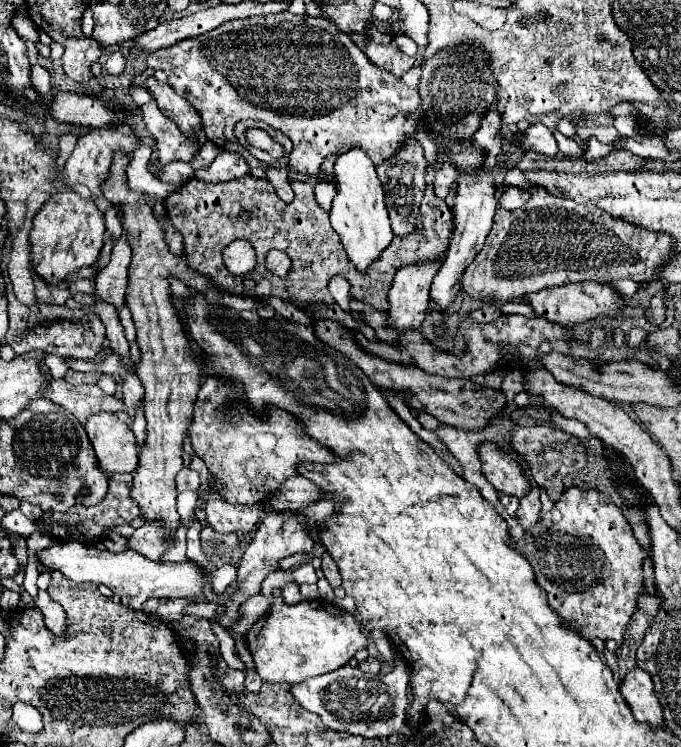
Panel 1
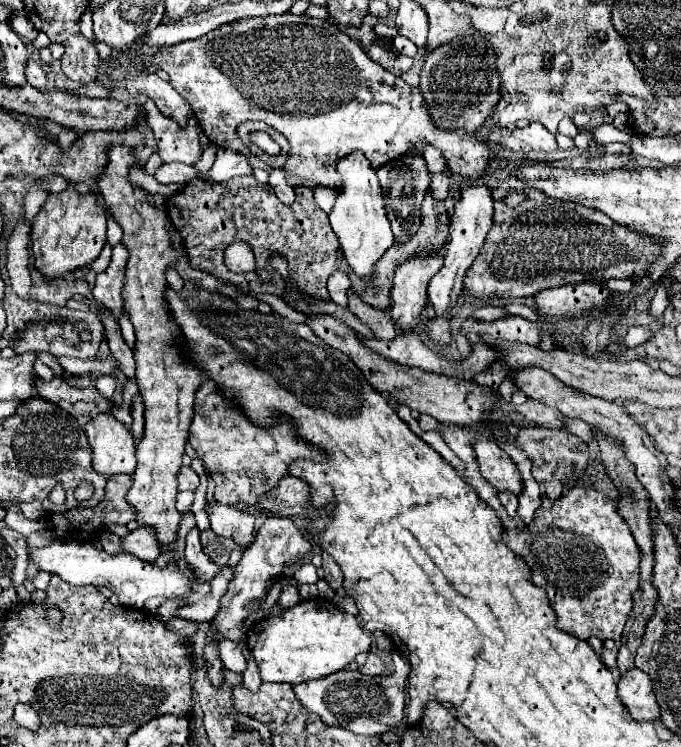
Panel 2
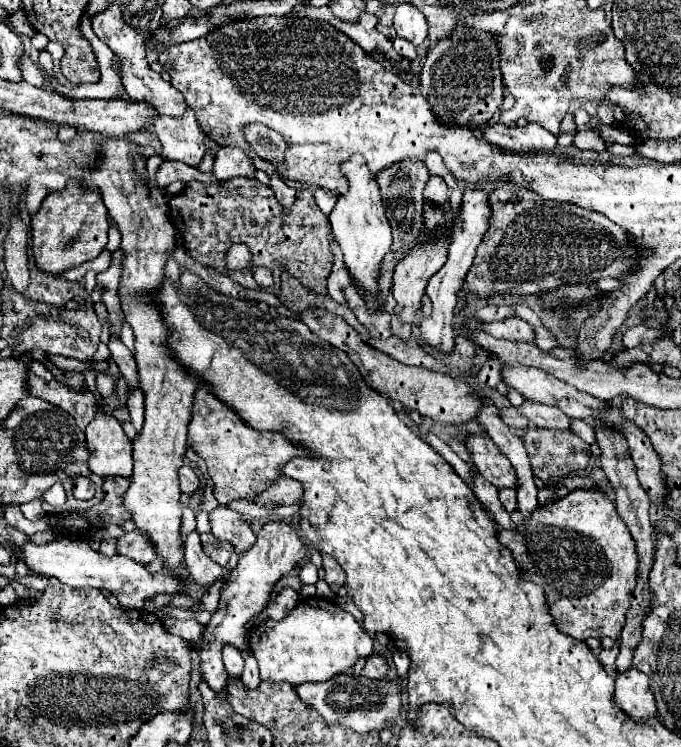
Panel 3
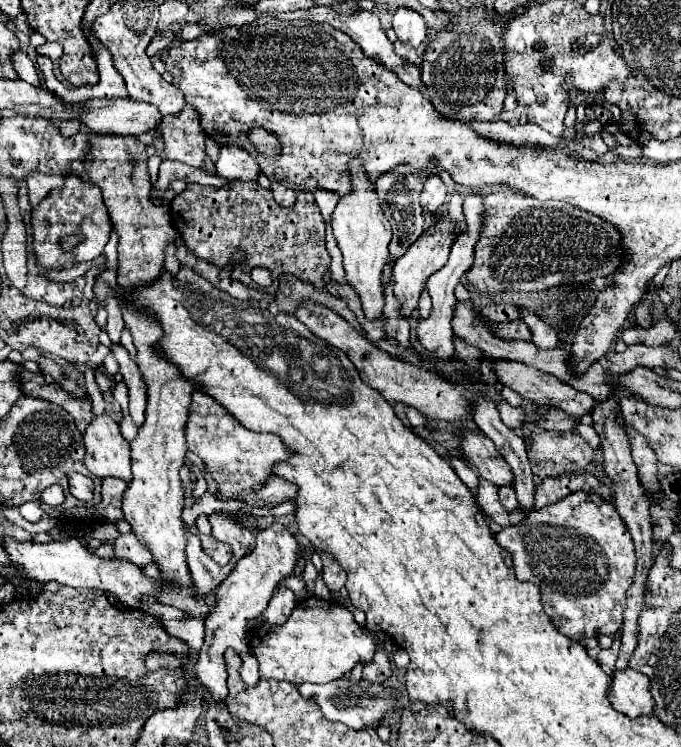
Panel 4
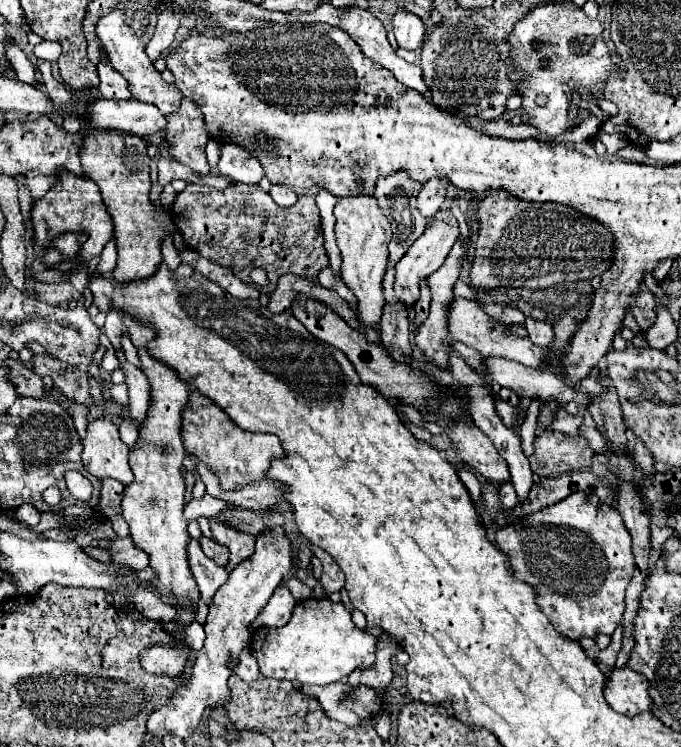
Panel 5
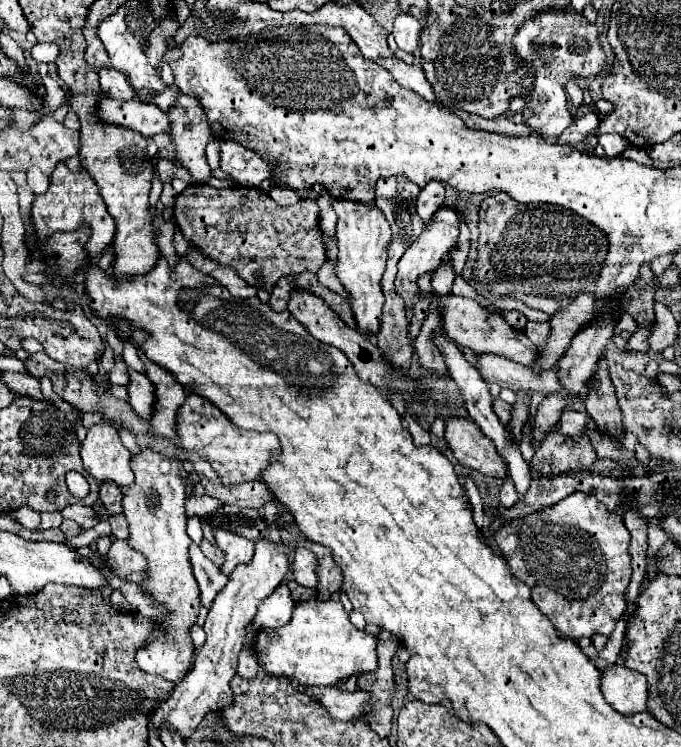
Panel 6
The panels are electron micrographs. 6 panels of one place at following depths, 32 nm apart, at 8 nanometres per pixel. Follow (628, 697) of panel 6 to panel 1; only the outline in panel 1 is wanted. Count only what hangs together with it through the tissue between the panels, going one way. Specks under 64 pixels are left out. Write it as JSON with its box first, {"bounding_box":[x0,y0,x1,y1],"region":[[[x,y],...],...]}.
{"bounding_box":[620,668,664,730],"region":[[[642,668],[628,672],[628,676],[620,684],[620,692],[624,700],[630,704],[638,722],[646,722],[654,730],[664,728],[664,710],[654,694],[652,676],[648,672],[644,672]]]}

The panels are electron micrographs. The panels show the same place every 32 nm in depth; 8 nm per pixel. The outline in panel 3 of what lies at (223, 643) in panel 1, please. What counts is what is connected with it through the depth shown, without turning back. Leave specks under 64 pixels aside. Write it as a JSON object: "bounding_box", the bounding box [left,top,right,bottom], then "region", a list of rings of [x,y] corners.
{"bounding_box":[222,644,244,678],"region":[[[226,644],[222,650],[222,660],[224,660],[226,672],[230,672],[230,678],[240,678],[242,670],[244,670],[244,658],[242,658],[240,650]]]}

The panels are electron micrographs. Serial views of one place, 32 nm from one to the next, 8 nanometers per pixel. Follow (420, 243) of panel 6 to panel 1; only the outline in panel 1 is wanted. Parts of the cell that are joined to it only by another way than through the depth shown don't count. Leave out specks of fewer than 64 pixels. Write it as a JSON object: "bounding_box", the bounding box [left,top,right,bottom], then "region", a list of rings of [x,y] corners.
{"bounding_box":[388,264,440,332],"region":[[[410,264],[396,272],[388,292],[388,326],[398,332],[418,330],[430,308],[430,286],[440,264]]]}

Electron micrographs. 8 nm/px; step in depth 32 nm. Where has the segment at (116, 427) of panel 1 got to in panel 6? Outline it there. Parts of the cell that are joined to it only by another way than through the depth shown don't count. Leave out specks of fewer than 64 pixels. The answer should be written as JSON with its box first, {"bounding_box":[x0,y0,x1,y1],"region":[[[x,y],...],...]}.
{"bounding_box":[82,420,134,488],"region":[[[100,420],[98,424],[88,428],[88,436],[82,442],[82,462],[90,476],[98,482],[114,480],[122,488],[130,486],[134,474],[130,470],[130,452],[120,442],[116,426],[108,420]]]}

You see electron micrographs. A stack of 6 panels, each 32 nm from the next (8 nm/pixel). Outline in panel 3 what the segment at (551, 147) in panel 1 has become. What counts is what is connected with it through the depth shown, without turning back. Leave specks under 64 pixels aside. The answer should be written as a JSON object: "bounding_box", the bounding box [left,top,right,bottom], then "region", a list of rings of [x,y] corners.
{"bounding_box":[480,124,556,152],"region":[[[488,124],[480,126],[484,132],[484,138],[500,148],[514,150],[514,152],[554,152],[556,150],[556,136],[550,134],[546,128],[540,128],[540,124],[526,124],[522,128],[508,128],[504,124]]]}

